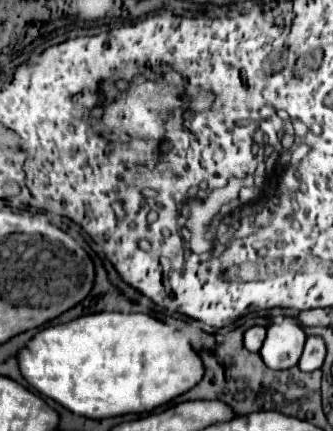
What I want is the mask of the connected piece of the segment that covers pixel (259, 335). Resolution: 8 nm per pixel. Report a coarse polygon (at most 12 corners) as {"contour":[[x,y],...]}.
{"contour":[[265,327],[245,331],[245,349],[257,353],[265,341]]}

